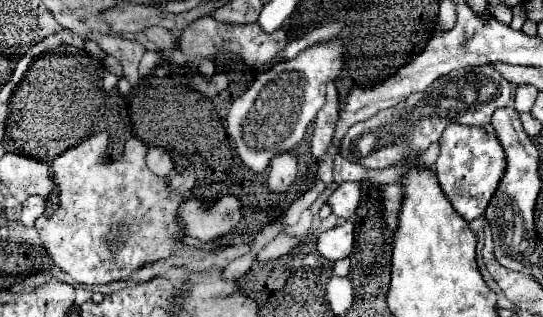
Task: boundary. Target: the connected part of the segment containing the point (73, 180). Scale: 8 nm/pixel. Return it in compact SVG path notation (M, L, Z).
M101 132L85 138L83 142L65 150L61 156L53 160L51 170L57 184L59 208L55 210L53 216L49 218L41 216L35 222L35 228L53 264L59 266L63 272L71 274L71 278L77 284L85 286L129 280L135 270L173 256L179 250L179 242L185 236L185 228L179 218L179 208L185 200L193 198L193 192L185 194L171 192L169 180L155 176L147 168L145 154L149 148L141 140L131 138L125 144L125 152L119 160L107 158L107 146L109 146L109 132Z

